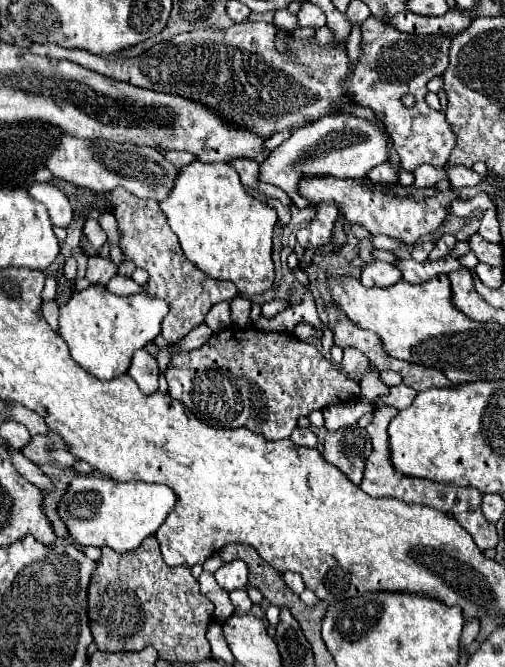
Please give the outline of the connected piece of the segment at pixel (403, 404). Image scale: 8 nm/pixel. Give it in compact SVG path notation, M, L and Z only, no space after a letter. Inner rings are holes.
M398 384L398 386L392 386L386 396L378 396L374 400L374 408L378 408L380 404L390 404L390 406L402 410L402 408L408 408L412 404L414 396L416 396L416 390L412 390L406 384Z

